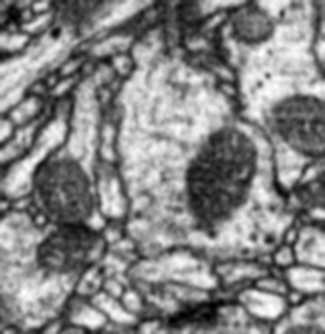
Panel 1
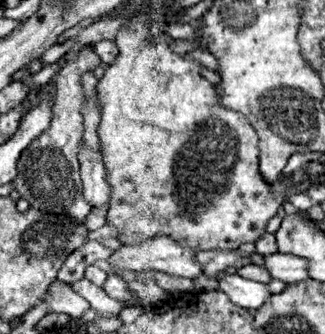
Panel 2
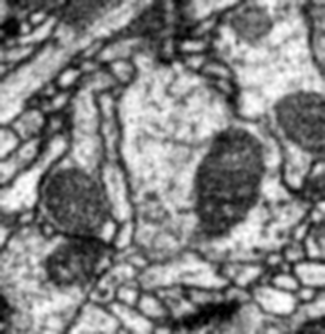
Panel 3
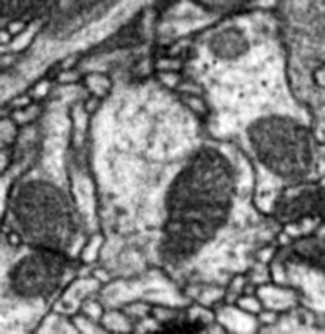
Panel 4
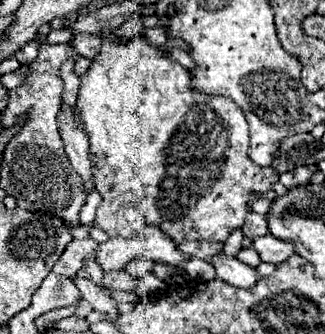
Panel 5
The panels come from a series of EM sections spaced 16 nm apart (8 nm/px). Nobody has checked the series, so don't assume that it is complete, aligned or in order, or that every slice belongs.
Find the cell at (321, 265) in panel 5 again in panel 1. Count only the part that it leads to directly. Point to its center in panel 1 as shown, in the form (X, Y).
(316, 246)

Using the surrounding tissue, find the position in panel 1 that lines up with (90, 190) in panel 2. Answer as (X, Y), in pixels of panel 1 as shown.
(107, 203)

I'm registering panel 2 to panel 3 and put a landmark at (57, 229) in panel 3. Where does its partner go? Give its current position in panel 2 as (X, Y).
(31, 205)

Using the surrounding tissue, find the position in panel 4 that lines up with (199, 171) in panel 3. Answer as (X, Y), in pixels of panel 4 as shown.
(170, 189)

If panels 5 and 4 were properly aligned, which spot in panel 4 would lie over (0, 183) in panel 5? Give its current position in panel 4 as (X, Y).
(4, 219)

